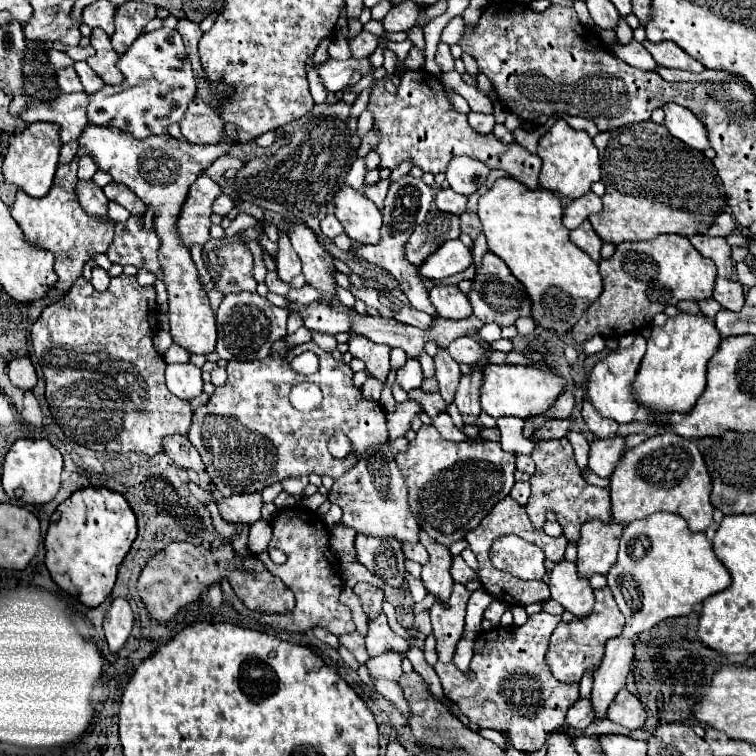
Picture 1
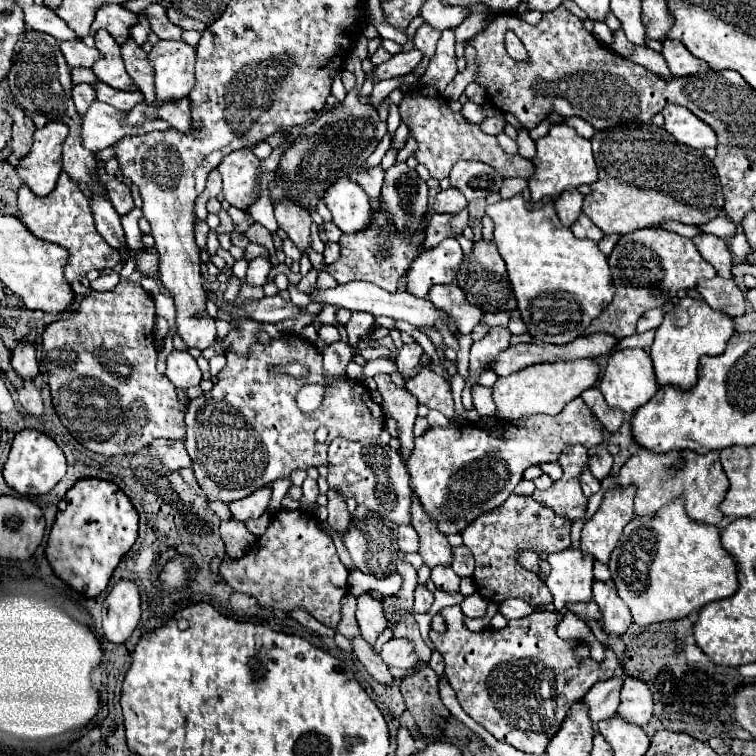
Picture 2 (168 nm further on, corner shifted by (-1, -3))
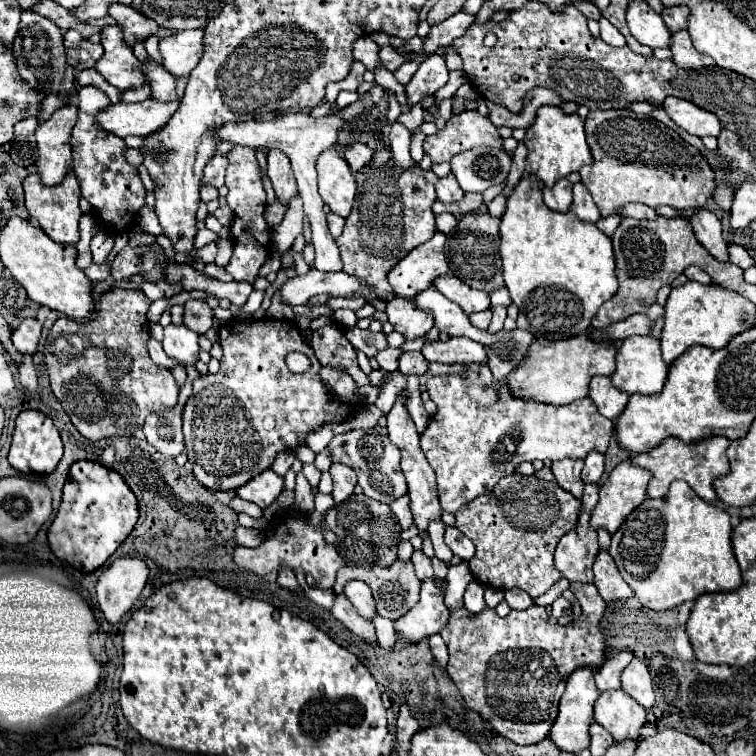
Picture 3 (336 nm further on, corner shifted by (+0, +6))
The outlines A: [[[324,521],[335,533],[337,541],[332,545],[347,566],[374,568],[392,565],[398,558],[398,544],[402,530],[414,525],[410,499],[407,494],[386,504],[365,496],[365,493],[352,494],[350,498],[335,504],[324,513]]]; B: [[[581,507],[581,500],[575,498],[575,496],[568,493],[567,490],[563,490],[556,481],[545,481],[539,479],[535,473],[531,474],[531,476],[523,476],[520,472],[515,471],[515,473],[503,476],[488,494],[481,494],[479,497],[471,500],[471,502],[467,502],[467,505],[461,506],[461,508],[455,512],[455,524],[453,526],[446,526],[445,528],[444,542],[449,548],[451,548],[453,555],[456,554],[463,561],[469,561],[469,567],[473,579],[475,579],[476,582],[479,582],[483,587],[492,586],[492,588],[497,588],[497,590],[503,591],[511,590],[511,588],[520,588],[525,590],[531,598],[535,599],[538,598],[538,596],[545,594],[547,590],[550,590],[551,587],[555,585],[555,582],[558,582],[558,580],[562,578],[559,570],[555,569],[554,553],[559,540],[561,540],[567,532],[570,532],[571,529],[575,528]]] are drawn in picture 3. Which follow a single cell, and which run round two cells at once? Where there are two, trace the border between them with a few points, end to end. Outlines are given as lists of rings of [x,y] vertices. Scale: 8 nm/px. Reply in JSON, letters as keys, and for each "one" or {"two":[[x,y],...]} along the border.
{"A":{"two":[[389,504],[391,512],[402,529]]},"B":{"two":[[453,525],[475,548],[470,560]]}}

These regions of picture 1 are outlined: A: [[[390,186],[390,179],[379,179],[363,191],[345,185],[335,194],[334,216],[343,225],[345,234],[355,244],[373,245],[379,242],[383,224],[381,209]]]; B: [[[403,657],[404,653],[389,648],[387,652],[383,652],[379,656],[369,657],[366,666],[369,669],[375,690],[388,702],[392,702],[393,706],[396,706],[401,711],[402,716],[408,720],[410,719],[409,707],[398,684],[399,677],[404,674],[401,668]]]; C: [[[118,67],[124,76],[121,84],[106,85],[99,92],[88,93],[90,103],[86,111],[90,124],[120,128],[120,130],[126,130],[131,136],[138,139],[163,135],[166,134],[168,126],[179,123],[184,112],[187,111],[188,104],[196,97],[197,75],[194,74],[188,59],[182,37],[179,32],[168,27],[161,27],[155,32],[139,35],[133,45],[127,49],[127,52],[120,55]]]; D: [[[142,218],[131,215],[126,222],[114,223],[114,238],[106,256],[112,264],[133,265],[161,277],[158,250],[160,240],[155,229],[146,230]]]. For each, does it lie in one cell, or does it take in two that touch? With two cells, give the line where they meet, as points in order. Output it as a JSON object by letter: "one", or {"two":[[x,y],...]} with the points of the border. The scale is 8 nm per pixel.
{"A":{"two":[[363,191],[371,201],[380,210]]},"B":{"two":[[371,677],[377,676],[397,681]]},"C":"one","D":"one"}

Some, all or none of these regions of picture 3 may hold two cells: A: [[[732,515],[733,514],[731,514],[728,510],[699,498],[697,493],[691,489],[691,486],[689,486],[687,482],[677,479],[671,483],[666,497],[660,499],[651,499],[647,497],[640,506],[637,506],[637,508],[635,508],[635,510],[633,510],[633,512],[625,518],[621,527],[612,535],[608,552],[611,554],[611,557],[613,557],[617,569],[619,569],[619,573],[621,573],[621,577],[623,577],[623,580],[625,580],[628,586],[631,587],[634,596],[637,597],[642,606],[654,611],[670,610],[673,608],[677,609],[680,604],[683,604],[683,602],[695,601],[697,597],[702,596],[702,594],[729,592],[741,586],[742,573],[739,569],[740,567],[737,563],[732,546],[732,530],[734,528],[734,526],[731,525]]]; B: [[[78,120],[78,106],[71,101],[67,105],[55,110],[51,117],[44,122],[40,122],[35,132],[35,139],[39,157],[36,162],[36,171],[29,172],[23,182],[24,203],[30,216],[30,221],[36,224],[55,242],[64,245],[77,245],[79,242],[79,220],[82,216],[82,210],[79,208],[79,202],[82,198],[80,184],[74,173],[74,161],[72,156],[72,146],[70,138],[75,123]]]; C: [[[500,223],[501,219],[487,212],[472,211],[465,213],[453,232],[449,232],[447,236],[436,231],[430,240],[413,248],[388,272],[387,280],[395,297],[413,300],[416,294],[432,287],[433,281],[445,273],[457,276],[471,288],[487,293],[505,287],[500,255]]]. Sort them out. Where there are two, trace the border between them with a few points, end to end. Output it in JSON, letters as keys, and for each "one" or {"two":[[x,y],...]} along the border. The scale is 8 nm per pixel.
{"A":"one","B":{"two":[[73,171],[69,171],[61,181],[54,185],[47,185],[35,172]]},"C":{"two":[[446,236],[443,252],[448,272]]}}

